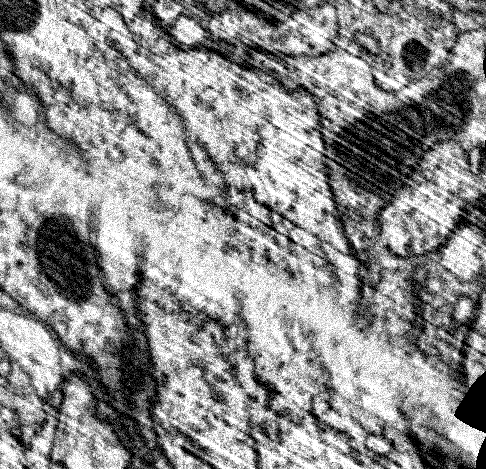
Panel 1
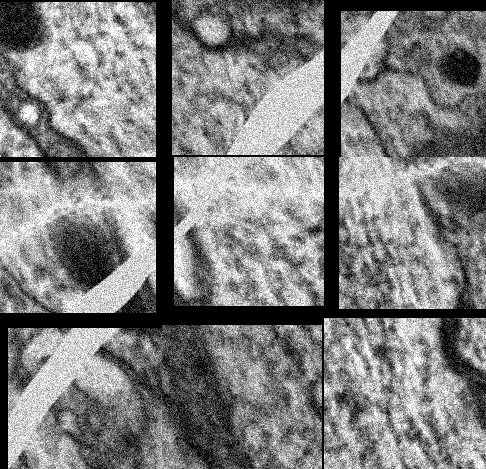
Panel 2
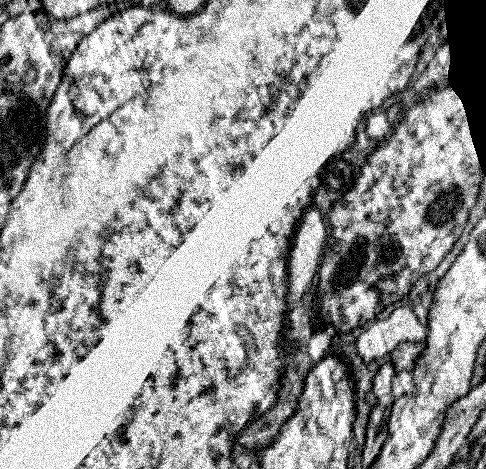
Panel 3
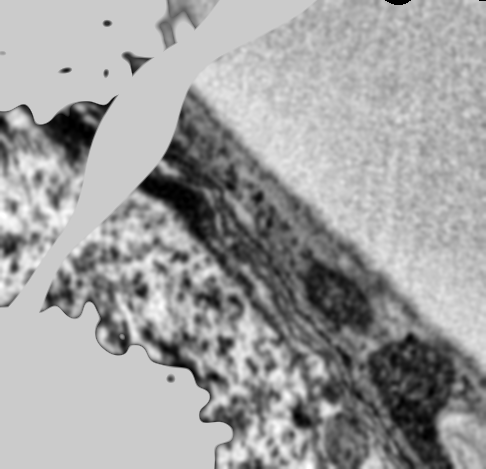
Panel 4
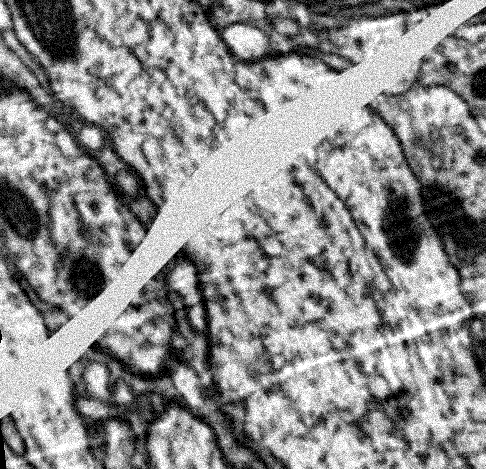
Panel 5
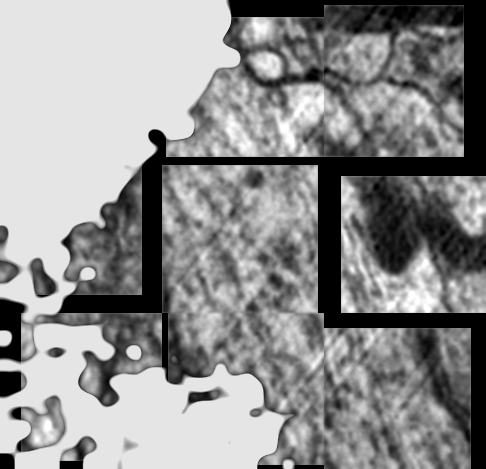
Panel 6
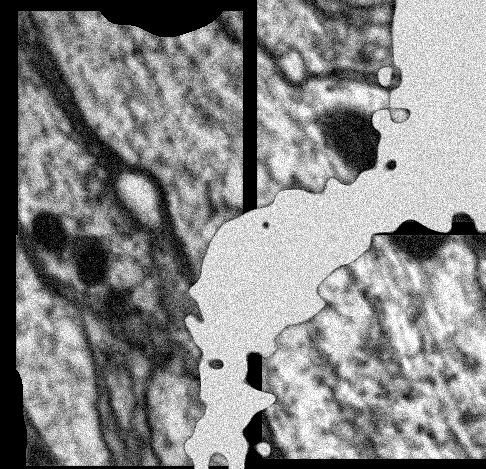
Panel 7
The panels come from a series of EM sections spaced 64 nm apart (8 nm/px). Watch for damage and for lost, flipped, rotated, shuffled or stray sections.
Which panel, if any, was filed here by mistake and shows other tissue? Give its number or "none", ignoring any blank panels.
4

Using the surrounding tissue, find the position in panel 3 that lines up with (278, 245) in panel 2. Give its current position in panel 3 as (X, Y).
(171, 211)

